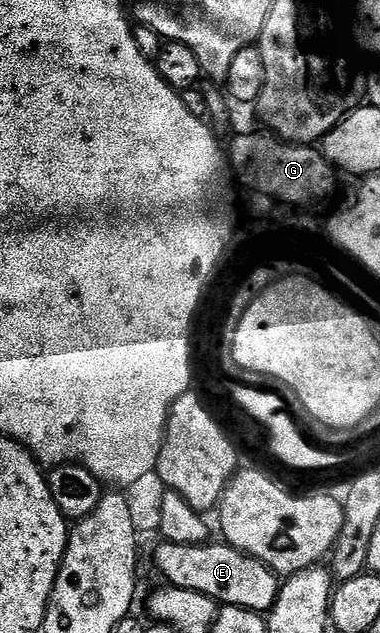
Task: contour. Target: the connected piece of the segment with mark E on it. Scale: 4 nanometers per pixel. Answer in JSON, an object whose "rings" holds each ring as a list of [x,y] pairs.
{"rings":[[[165,540],[159,543],[154,550],[154,566],[166,577],[169,585],[188,592],[200,592],[218,603],[219,607],[235,606],[265,615],[274,606],[280,589],[279,575],[255,558],[225,544],[188,546]]]}

